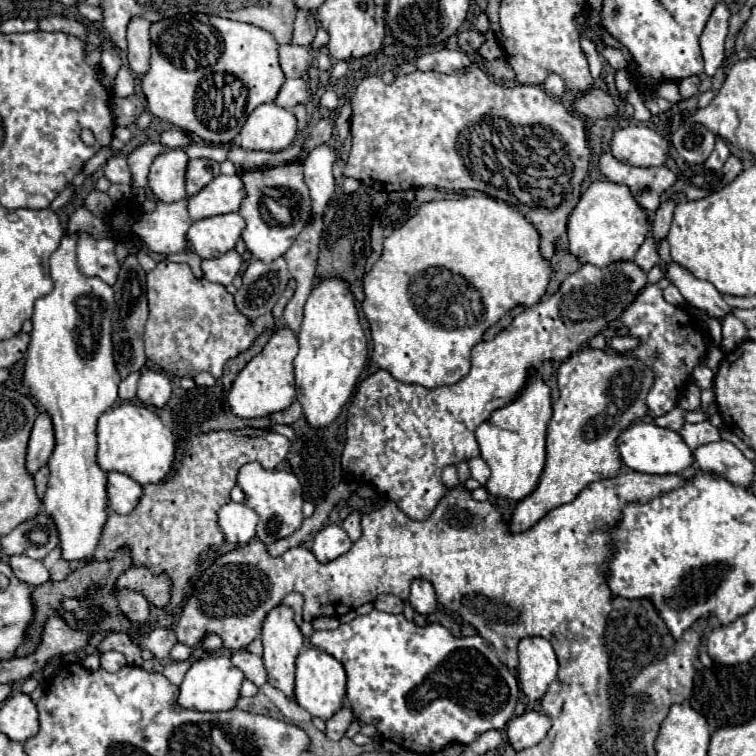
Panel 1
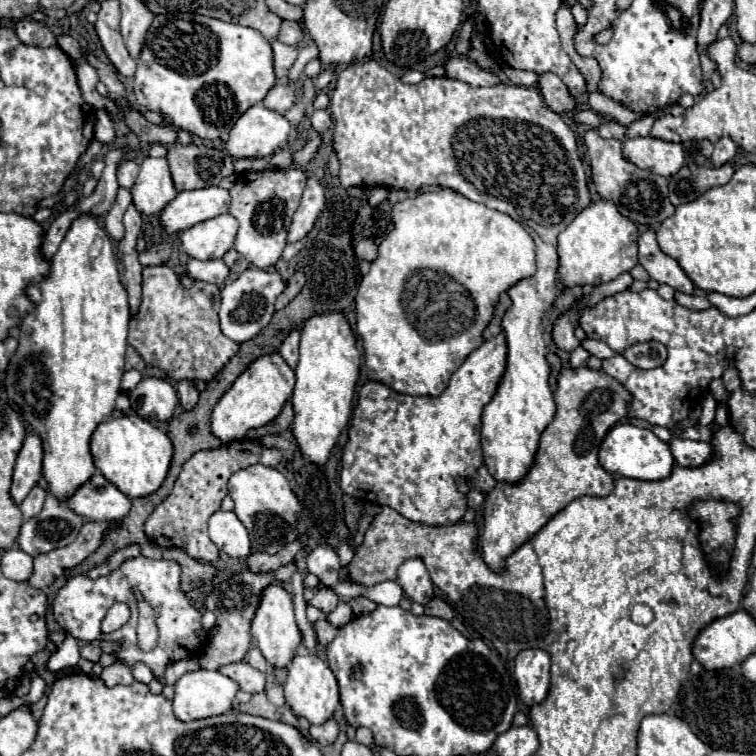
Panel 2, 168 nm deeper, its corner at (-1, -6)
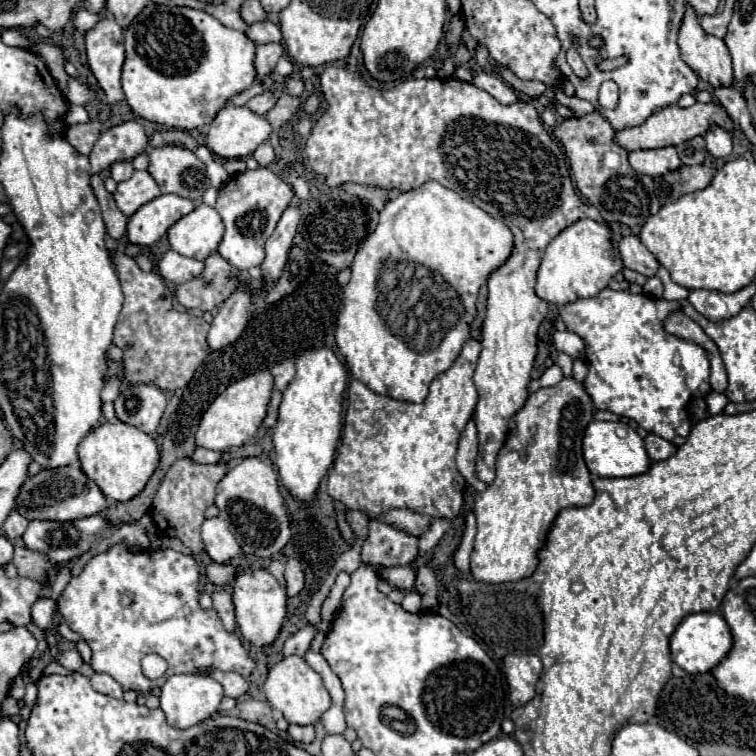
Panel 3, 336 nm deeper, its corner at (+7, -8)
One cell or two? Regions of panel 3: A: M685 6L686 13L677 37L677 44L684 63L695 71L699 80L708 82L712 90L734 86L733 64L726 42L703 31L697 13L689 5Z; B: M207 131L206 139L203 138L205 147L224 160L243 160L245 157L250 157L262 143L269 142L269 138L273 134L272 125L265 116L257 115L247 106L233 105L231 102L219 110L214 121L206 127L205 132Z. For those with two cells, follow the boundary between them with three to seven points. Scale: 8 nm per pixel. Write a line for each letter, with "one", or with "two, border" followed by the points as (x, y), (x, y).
A: one
B: one

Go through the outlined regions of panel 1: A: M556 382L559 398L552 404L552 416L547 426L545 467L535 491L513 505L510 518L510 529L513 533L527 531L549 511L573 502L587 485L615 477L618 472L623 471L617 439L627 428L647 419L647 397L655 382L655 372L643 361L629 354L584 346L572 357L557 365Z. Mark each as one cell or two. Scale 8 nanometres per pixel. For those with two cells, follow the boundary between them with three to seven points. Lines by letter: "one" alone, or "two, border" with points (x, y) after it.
A: one

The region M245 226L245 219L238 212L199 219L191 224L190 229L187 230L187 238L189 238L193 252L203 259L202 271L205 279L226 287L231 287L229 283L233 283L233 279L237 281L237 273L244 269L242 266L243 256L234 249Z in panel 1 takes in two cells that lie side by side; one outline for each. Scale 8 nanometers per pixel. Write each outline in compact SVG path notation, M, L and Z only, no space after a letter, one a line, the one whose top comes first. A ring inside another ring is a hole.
M238 212L224 213L194 221L187 238L201 259L213 259L235 249L245 226L245 219Z
M232 250L221 257L206 259L202 261L202 271L204 278L212 281L212 283L231 287L229 283L233 283L233 279L237 281L237 273L243 271L243 256L237 251Z

